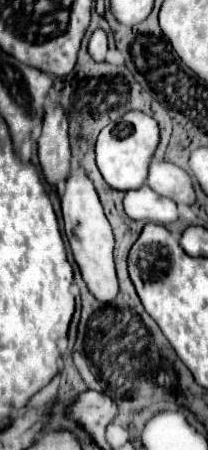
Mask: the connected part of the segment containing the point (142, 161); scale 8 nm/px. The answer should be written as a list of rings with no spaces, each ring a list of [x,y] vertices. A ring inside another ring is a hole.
[[[129,111],[117,123],[107,125],[97,139],[97,167],[109,187],[119,191],[137,189],[147,181],[149,161],[159,145],[159,125],[143,111]]]

